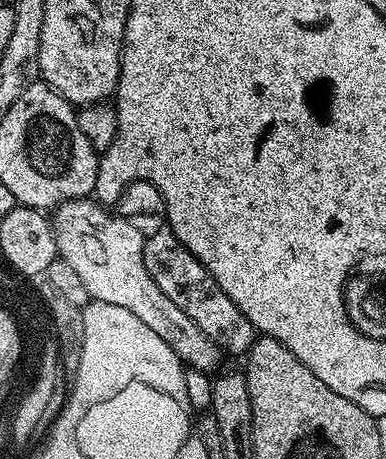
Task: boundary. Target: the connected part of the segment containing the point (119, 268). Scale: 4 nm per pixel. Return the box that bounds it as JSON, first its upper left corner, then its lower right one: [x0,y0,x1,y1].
[51,197,221,376]

